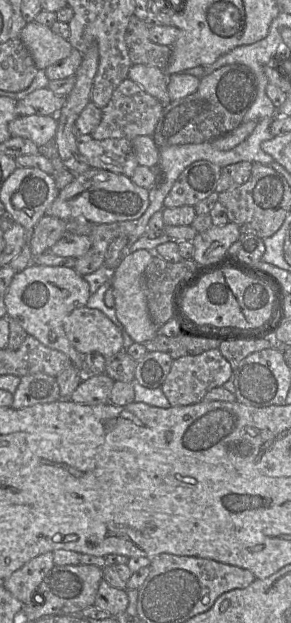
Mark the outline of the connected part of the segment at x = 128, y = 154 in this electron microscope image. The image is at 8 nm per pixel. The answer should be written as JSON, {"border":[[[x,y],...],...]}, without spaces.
{"border":[[[87,134],[78,136],[76,141],[79,152],[87,159],[91,168],[104,169],[131,178],[139,166],[131,140],[96,140],[91,134]]]}

